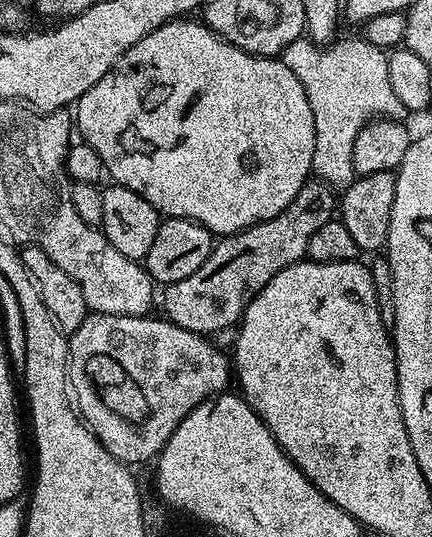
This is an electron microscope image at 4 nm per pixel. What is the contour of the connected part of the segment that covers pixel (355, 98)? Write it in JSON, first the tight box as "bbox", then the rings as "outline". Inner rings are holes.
{"bbox":[280,38,408,190],"outline":[[[303,38],[292,42],[280,53],[284,66],[300,78],[300,86],[304,86],[304,94],[308,94],[308,106],[312,106],[312,122],[316,126],[312,173],[335,190],[346,189],[356,179],[352,146],[362,127],[379,118],[402,120],[408,112],[404,102],[400,102],[392,91],[387,53],[372,46],[365,38],[357,39],[339,39],[329,46],[319,46],[311,39]]]}

